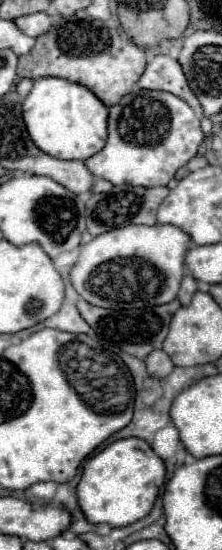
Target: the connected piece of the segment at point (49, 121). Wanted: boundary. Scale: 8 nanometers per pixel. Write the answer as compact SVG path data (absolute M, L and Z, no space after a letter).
M59 77L37 79L23 103L23 119L31 139L39 149L59 159L85 161L99 153L107 143L107 113L109 107L93 91Z

